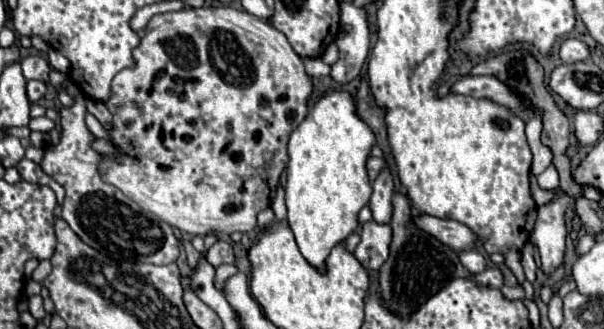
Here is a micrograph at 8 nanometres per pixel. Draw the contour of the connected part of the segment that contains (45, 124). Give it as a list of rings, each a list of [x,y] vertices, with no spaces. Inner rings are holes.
[[[33,117],[31,121],[29,121],[29,129],[31,131],[43,131],[43,133],[47,133],[47,131],[51,131],[55,127],[55,123],[51,121],[51,119],[47,119],[47,117]]]

